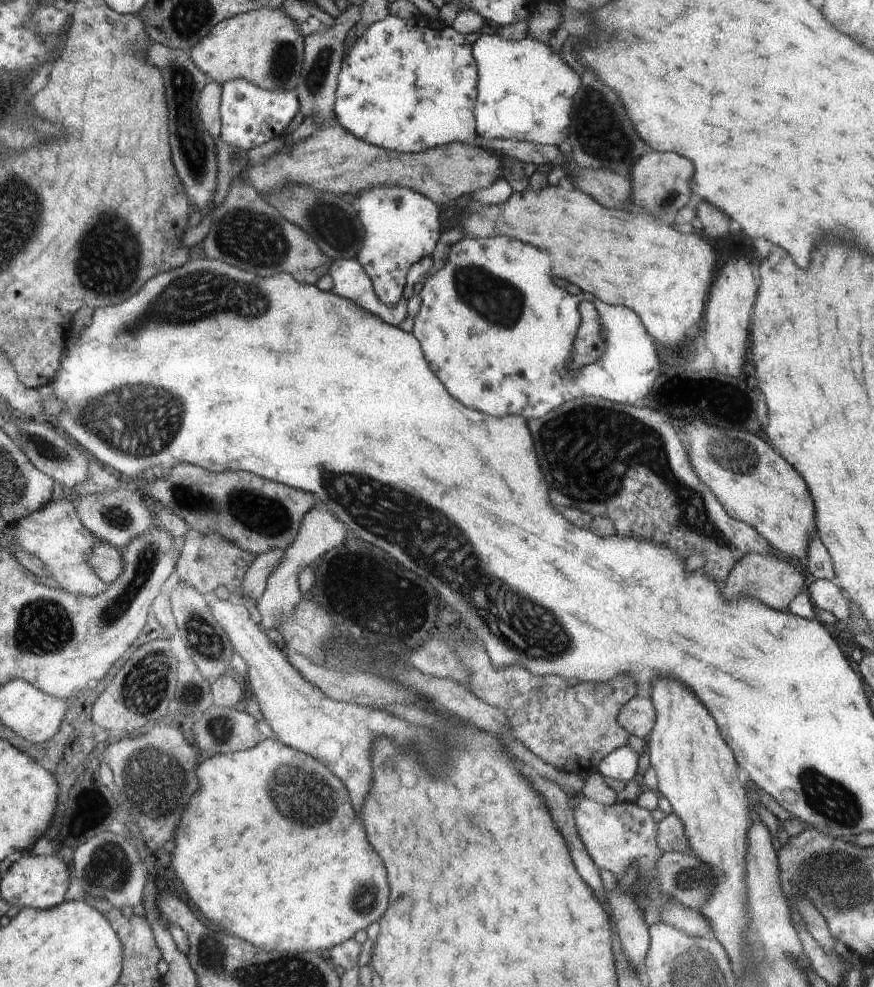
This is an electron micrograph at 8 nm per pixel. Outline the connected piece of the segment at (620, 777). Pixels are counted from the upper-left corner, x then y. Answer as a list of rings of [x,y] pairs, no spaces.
[[[630,745],[616,748],[600,762],[598,772],[605,778],[628,783],[635,778],[638,769],[639,755]]]

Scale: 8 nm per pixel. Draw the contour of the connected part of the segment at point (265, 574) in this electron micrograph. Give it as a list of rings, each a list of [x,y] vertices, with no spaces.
[[[272,548],[268,552],[256,555],[250,568],[246,570],[244,582],[242,582],[242,592],[244,600],[257,601],[262,598],[264,590],[268,588],[268,579],[272,570],[282,562],[285,550],[282,548]]]

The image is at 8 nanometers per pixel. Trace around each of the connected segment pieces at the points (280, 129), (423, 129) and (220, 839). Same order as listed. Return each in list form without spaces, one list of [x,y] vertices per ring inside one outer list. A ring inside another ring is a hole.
[[[244,78],[224,82],[220,98],[221,138],[228,144],[247,151],[285,135],[290,122],[299,112],[295,90],[266,90]]]
[[[419,13],[412,19],[398,18],[398,16],[386,16],[374,24],[370,24],[360,38],[354,40],[352,46],[343,53],[341,70],[337,80],[336,100],[334,106],[335,121],[352,136],[366,142],[367,144],[384,148],[385,150],[396,150],[397,152],[416,154],[436,147],[446,146],[458,142],[475,144],[477,133],[474,132],[474,108],[477,100],[478,70],[472,56],[471,45],[466,42],[464,35],[459,34],[452,27],[445,25],[442,20],[428,20]]]
[[[264,738],[256,747],[246,751],[237,751],[230,754],[218,754],[206,756],[206,760],[196,768],[199,788],[194,792],[180,822],[174,830],[173,838],[176,848],[171,853],[170,868],[174,876],[180,880],[180,886],[184,888],[184,894],[188,900],[198,908],[200,914],[204,914],[207,922],[227,934],[238,936],[241,940],[250,942],[252,946],[266,950],[266,952],[320,952],[334,948],[346,940],[353,939],[356,932],[366,929],[369,925],[380,920],[388,906],[388,880],[386,870],[380,860],[380,856],[372,850],[372,846],[366,842],[364,828],[360,826],[360,818],[352,810],[352,802],[348,800],[348,792],[344,784],[316,758],[305,754],[300,750],[285,746],[278,740]]]

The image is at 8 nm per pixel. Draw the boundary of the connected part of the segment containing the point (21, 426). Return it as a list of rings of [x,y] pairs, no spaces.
[[[35,418],[15,422],[21,435],[22,450],[35,468],[50,476],[56,483],[60,483],[62,487],[67,486],[68,492],[72,489],[72,486],[82,484],[88,478],[89,462],[85,456],[68,444],[62,436],[56,434],[53,428],[46,425],[42,419]]]

